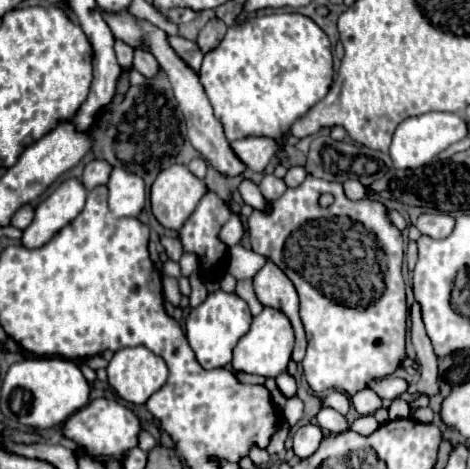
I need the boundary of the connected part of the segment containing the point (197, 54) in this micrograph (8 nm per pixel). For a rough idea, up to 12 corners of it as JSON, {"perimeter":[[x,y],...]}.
{"perimeter":[[169,36],[171,46],[195,72],[203,50],[197,42]]}

